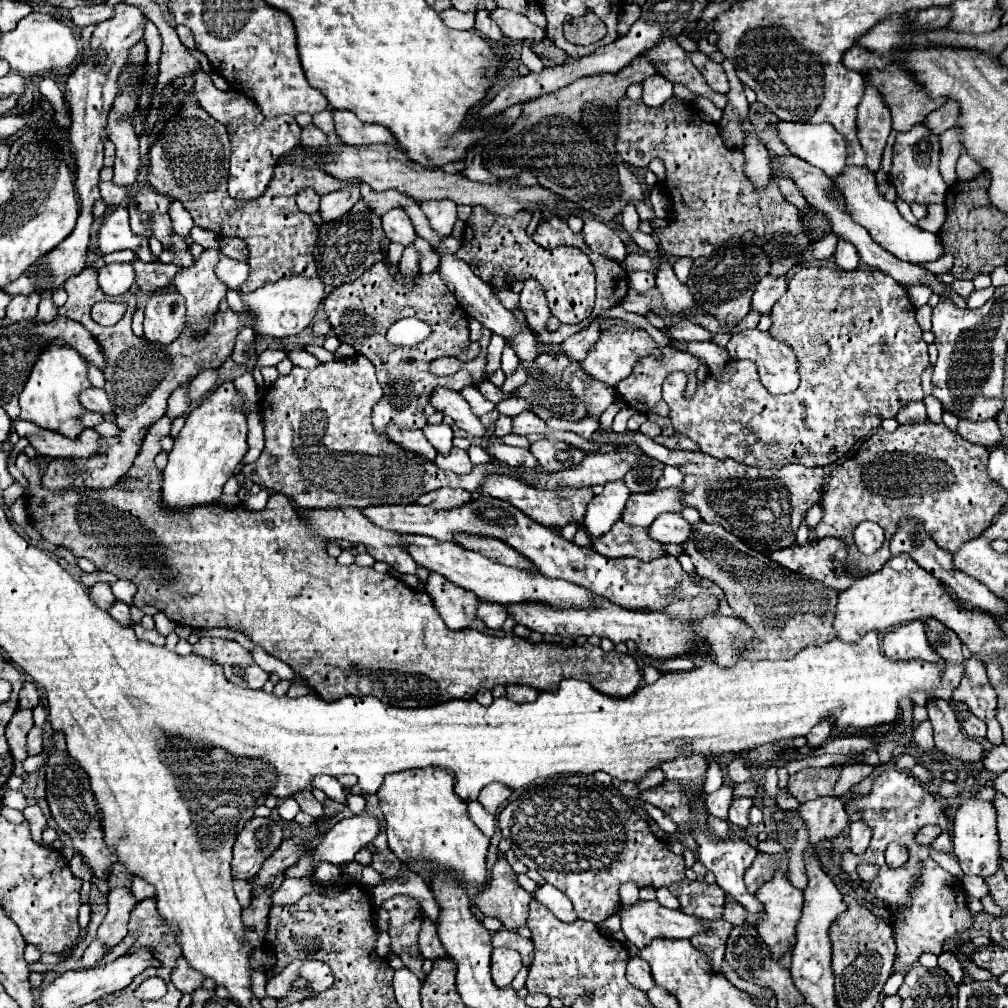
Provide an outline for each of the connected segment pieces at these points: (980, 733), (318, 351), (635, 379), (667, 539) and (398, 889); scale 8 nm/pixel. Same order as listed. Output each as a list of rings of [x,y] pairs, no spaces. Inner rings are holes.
[[[956,709],[956,715],[958,715],[960,729],[962,729],[968,737],[972,737],[972,739],[982,739],[982,737],[986,735],[986,727],[984,727],[984,723],[982,723],[976,715],[972,715],[972,713],[970,713],[970,717],[968,717],[968,719],[964,719],[962,711],[958,711],[958,709]]]
[[[307,344],[304,346],[304,349],[314,355],[321,363],[333,361],[336,359],[334,353],[330,353],[323,347],[315,344]]]
[[[658,345],[658,347],[662,351],[662,357],[660,359],[656,359],[656,357],[642,357],[634,365],[632,373],[624,381],[620,381],[614,389],[622,397],[622,401],[626,405],[630,405],[632,409],[636,409],[640,413],[646,413],[646,415],[656,413],[656,415],[666,417],[670,413],[670,407],[662,399],[662,383],[664,383],[664,379],[670,373],[674,373],[674,371],[684,371],[686,375],[694,377],[696,375],[696,369],[698,369],[698,357],[694,357],[690,353],[684,353],[684,351],[678,351],[678,349],[670,347],[670,345]]]
[[[664,513],[658,515],[656,521],[650,525],[650,539],[668,545],[668,543],[684,543],[684,539],[690,535],[692,525],[682,519],[680,513]]]
[[[404,865],[400,867],[398,875],[400,875],[398,879],[388,879],[388,881],[380,883],[378,887],[374,887],[374,891],[372,891],[374,903],[380,905],[382,901],[386,901],[394,895],[408,895],[408,897],[414,897],[420,903],[424,915],[428,915],[432,921],[436,921],[438,913],[440,913],[440,907],[438,907],[432,891],[428,887],[428,883],[420,875],[406,869]]]

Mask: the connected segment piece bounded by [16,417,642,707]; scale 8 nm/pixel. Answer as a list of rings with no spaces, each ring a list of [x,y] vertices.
[[[162,417],[160,421],[156,421],[152,425],[152,429],[148,431],[148,435],[144,439],[144,445],[142,445],[140,453],[134,459],[134,465],[126,473],[126,479],[116,483],[114,487],[108,487],[108,489],[88,489],[88,487],[62,489],[62,491],[44,489],[42,483],[40,483],[42,469],[40,469],[38,461],[36,459],[28,459],[24,453],[16,457],[16,467],[28,479],[28,491],[24,495],[24,501],[26,501],[26,511],[28,511],[32,527],[46,541],[68,549],[76,557],[90,559],[92,563],[96,563],[96,567],[100,571],[108,571],[108,573],[114,573],[118,579],[132,581],[138,587],[138,591],[134,595],[134,605],[136,607],[144,607],[144,605],[162,607],[162,611],[166,613],[168,619],[172,619],[178,625],[188,625],[192,629],[228,627],[228,629],[242,631],[248,639],[252,639],[256,645],[260,645],[268,655],[274,655],[280,661],[288,663],[292,667],[292,671],[300,679],[306,679],[306,683],[314,689],[314,693],[318,697],[322,697],[324,701],[336,701],[336,699],[340,699],[344,695],[354,695],[354,697],[374,695],[380,701],[384,701],[388,705],[394,705],[394,707],[428,707],[428,705],[444,703],[444,701],[450,701],[450,699],[474,699],[474,695],[476,695],[476,691],[480,687],[492,689],[496,685],[512,685],[514,683],[514,685],[530,685],[530,687],[534,687],[538,691],[554,691],[554,689],[558,689],[558,683],[562,679],[570,679],[570,677],[584,679],[594,689],[598,689],[600,693],[610,695],[610,697],[628,697],[628,695],[632,695],[638,689],[642,675],[638,671],[636,659],[630,653],[618,653],[618,651],[608,651],[606,653],[606,651],[602,651],[602,647],[596,647],[596,645],[590,645],[590,643],[564,647],[564,645],[558,645],[558,643],[544,643],[544,641],[542,643],[530,643],[528,639],[520,639],[516,635],[498,637],[498,635],[488,635],[488,633],[480,633],[480,631],[474,631],[474,629],[470,629],[470,631],[450,631],[446,627],[446,623],[440,619],[440,615],[438,615],[438,611],[436,611],[436,607],[434,607],[434,603],[432,603],[428,593],[414,591],[408,585],[404,585],[400,579],[396,579],[396,577],[392,577],[388,573],[376,573],[372,567],[358,567],[356,563],[352,563],[348,567],[338,565],[338,561],[326,553],[326,543],[316,539],[316,533],[312,529],[308,529],[298,519],[296,509],[292,507],[288,497],[282,495],[282,493],[272,493],[270,499],[268,499],[268,505],[262,511],[250,511],[244,505],[224,507],[222,509],[220,503],[210,503],[210,505],[200,505],[200,507],[184,507],[184,511],[182,509],[170,509],[162,501],[162,493],[160,493],[162,491],[162,471],[158,471],[156,465],[154,465],[154,457],[162,451],[160,439],[170,435],[170,423],[172,421],[168,417]]]

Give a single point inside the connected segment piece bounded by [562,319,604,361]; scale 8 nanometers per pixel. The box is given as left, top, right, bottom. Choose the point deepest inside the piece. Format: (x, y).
(577, 346)

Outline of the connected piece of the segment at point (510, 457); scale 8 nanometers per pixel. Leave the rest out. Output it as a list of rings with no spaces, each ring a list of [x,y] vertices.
[[[486,435],[484,439],[490,443],[488,453],[494,455],[494,457],[496,457],[498,461],[502,461],[504,465],[518,467],[518,469],[526,469],[526,471],[532,471],[532,469],[538,467],[538,459],[536,459],[528,449],[504,445],[498,437],[490,437],[490,435]]]

